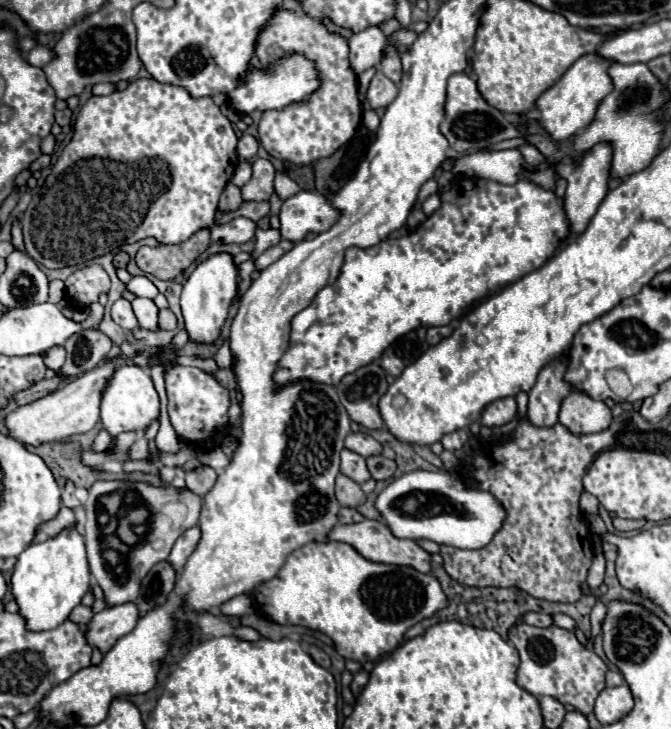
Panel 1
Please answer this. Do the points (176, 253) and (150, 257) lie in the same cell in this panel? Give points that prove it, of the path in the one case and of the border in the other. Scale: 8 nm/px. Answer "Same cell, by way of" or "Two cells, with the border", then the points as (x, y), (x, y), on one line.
Same cell, by way of (163, 256)

